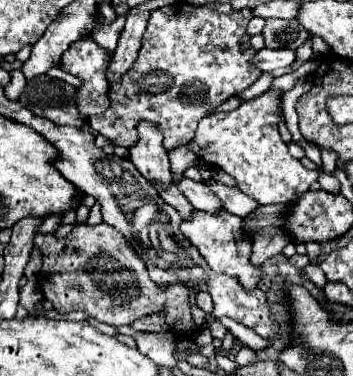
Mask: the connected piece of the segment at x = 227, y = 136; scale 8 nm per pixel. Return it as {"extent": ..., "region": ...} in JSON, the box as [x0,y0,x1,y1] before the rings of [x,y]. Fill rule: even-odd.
{"extent":[189,93,319,205],"region":[[[263,93],[251,101],[241,103],[237,109],[229,111],[229,113],[213,113],[207,115],[199,121],[197,133],[193,137],[193,141],[189,143],[191,151],[195,151],[199,155],[199,159],[203,163],[209,163],[211,167],[219,167],[225,173],[229,173],[231,177],[235,177],[237,187],[253,197],[259,205],[275,205],[275,203],[289,203],[293,201],[297,195],[309,191],[311,183],[317,181],[319,171],[309,171],[301,165],[299,159],[291,157],[291,153],[287,151],[287,143],[281,139],[279,135],[279,117],[277,111],[281,109],[281,99],[275,93]]]}

